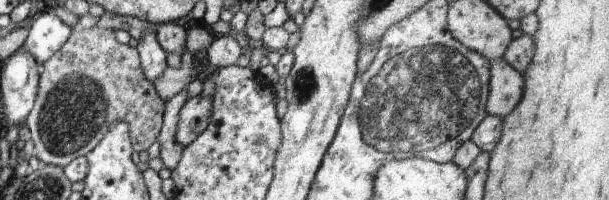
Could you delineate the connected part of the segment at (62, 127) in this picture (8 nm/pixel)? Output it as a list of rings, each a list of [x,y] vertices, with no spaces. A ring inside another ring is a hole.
[[[95,25],[79,32],[71,32],[67,42],[40,66],[38,91],[33,108],[26,118],[26,124],[31,131],[34,144],[33,154],[41,163],[64,169],[75,158],[89,154],[105,138],[113,122],[127,122],[135,152],[147,150],[158,140],[163,128],[166,102],[157,94],[153,82],[145,76],[137,48],[119,43],[113,29],[99,28]],[[97,100],[103,112],[101,120],[97,120],[95,116]]]

